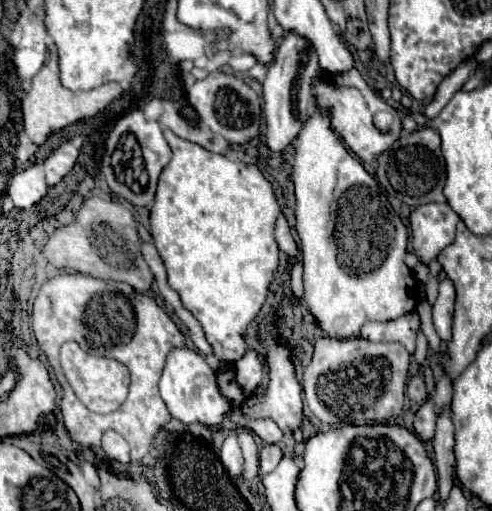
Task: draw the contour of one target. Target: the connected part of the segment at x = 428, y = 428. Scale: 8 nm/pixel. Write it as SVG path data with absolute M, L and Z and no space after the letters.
M425 402L419 406L417 414L415 414L415 420L413 420L413 430L415 434L419 436L419 440L423 444L431 442L433 440L433 434L435 434L435 412L433 412L433 404L431 402Z

